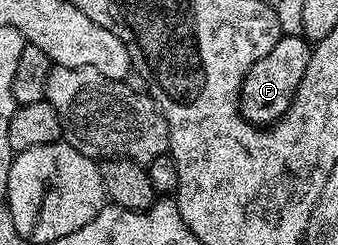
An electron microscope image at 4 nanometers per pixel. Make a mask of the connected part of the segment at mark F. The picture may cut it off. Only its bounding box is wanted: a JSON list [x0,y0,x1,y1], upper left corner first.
[241,35,311,127]

